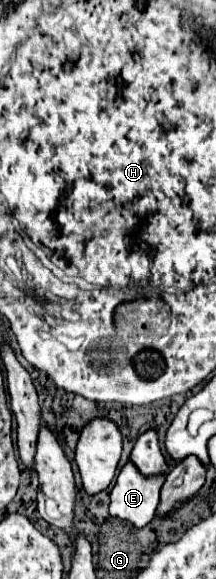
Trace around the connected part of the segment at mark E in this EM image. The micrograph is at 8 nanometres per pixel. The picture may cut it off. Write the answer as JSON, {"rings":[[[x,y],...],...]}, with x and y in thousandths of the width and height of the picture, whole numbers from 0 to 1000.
{"rings":[[[593,798],[509,850],[509,891],[602,902],[620,912],[667,912],[704,902],[741,867],[759,826],[657,826]]]}

